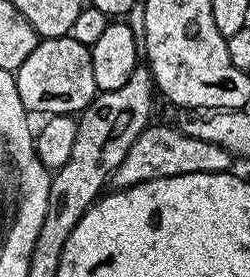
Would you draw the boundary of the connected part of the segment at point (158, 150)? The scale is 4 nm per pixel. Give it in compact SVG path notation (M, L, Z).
M149 124L134 140L130 152L126 152L126 160L118 164L112 174L111 185L116 188L137 186L155 178L169 178L183 174L226 174L233 169L234 155L218 144L210 144L210 140L194 140L194 136L186 136L175 125L156 126Z

